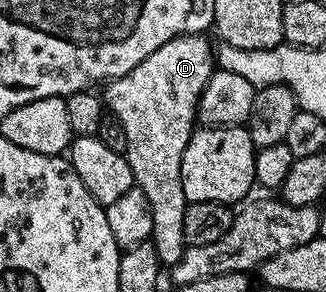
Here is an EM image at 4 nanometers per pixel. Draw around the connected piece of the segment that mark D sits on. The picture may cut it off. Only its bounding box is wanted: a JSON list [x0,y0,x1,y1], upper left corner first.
[104,34,216,268]

